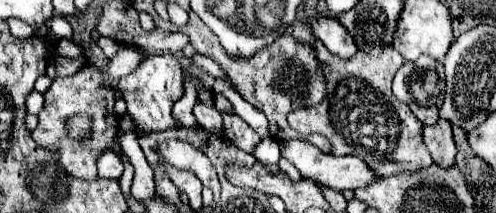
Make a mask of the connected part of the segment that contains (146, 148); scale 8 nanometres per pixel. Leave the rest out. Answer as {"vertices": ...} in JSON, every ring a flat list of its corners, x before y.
{"vertices":[[140,133,138,141,140,141,140,147,142,147,144,155,148,157,148,161,154,163,154,145,158,143,158,133]]}

